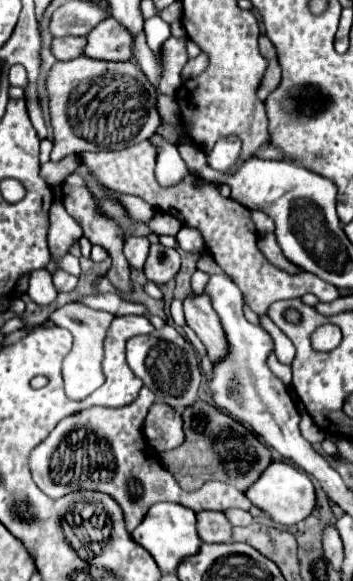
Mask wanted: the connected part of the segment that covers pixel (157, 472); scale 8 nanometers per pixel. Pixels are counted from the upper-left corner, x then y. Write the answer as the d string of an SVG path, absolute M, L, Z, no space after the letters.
M142 386L138 398L132 404L126 404L122 408L92 406L60 420L50 436L30 454L30 470L34 482L50 498L60 498L78 490L108 494L120 504L128 532L132 532L132 528L142 522L142 516L146 516L148 508L156 502L184 504L186 508L192 508L196 512L196 526L202 542L230 542L230 522L222 512L212 510L248 510L252 506L250 500L234 486L220 481L209 481L200 490L184 492L174 476L162 468L156 452L146 446L146 440L142 436L142 422L152 402L154 394L150 392L150 388Z

